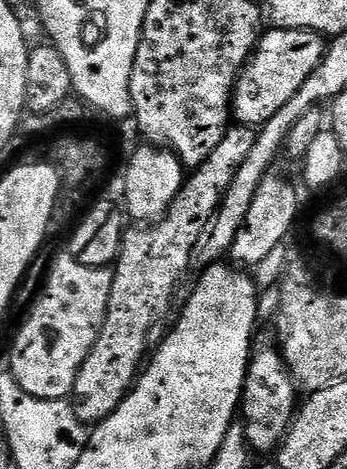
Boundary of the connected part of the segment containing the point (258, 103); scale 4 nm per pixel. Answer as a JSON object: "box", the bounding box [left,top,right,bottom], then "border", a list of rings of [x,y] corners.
{"box":[232,29,327,128],"border":[[[267,29],[258,39],[250,60],[234,84],[232,95],[232,118],[239,126],[261,128],[316,72],[326,54],[327,39],[314,30]]]}

